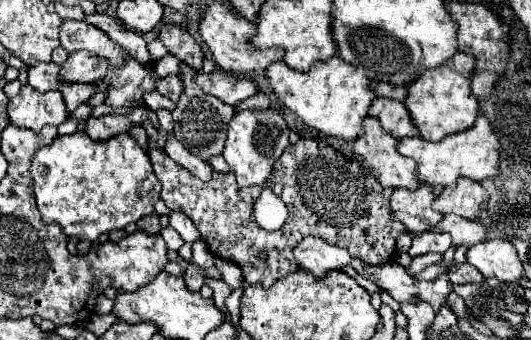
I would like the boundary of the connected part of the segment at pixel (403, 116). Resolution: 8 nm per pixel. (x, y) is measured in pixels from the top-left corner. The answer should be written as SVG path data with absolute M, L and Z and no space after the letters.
M378 97L370 107L370 115L378 117L384 131L390 133L396 139L418 135L418 129L414 125L410 113L406 111L406 105L400 103L400 101Z

